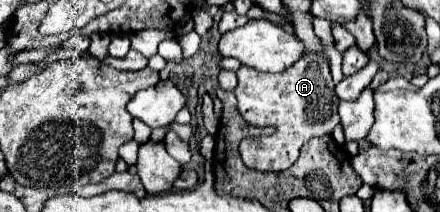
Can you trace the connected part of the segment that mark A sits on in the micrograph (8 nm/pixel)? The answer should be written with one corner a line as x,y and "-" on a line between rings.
323,52
305,54
299,62
281,74
261,74
259,70
241,66
237,70
237,78
239,84
235,88
235,96
239,100
239,112
243,118
253,126
275,128
273,136
241,140
239,154
247,168
259,172
281,172
287,168
287,160
297,160
299,150
307,140
313,136
331,134
339,124
335,82
331,80

